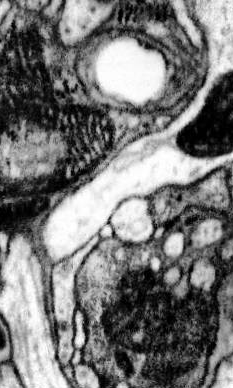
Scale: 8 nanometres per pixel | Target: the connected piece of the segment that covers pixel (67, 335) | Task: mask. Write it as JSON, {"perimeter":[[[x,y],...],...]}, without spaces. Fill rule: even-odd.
{"perimeter":[[[94,236],[84,248],[80,248],[70,260],[56,264],[52,268],[52,314],[56,324],[56,340],[58,340],[58,360],[60,364],[70,364],[74,354],[72,338],[74,338],[74,312],[76,312],[76,290],[74,280],[80,270],[84,258],[98,246],[100,236]]]}

